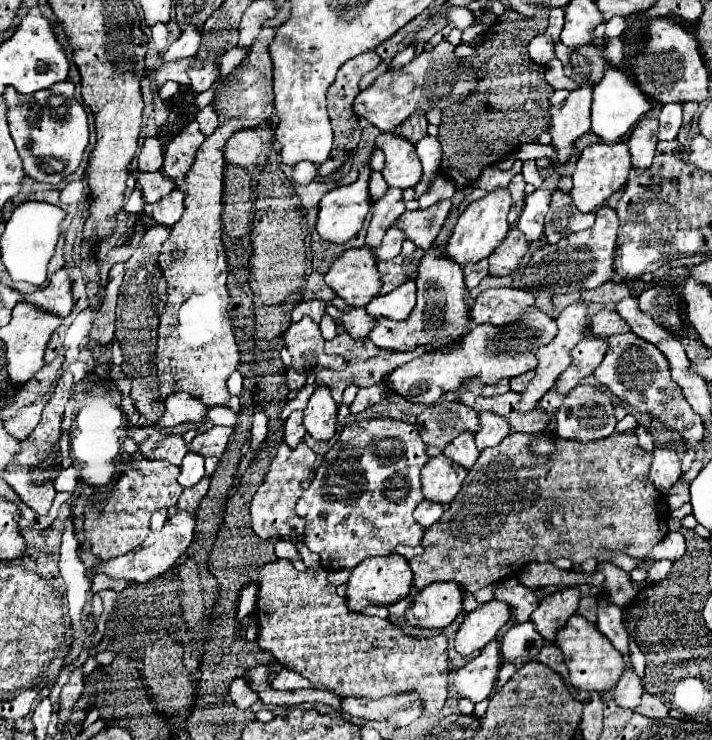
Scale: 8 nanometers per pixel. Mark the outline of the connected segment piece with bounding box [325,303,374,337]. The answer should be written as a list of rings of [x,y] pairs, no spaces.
[[[331,303],[326,306],[326,313],[332,315],[332,318],[336,323],[342,321],[346,331],[354,337],[368,337],[370,329],[374,327],[374,319],[366,313],[364,307],[358,307],[358,309],[350,309],[350,311],[340,311]]]

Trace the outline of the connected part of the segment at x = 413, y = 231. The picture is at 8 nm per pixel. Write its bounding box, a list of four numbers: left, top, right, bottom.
[394,199,452,247]

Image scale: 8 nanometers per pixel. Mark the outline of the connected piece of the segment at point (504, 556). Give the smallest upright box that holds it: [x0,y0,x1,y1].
[408,431,670,593]

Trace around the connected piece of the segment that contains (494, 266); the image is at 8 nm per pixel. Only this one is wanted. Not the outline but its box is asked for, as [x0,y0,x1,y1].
[488,227,528,275]

